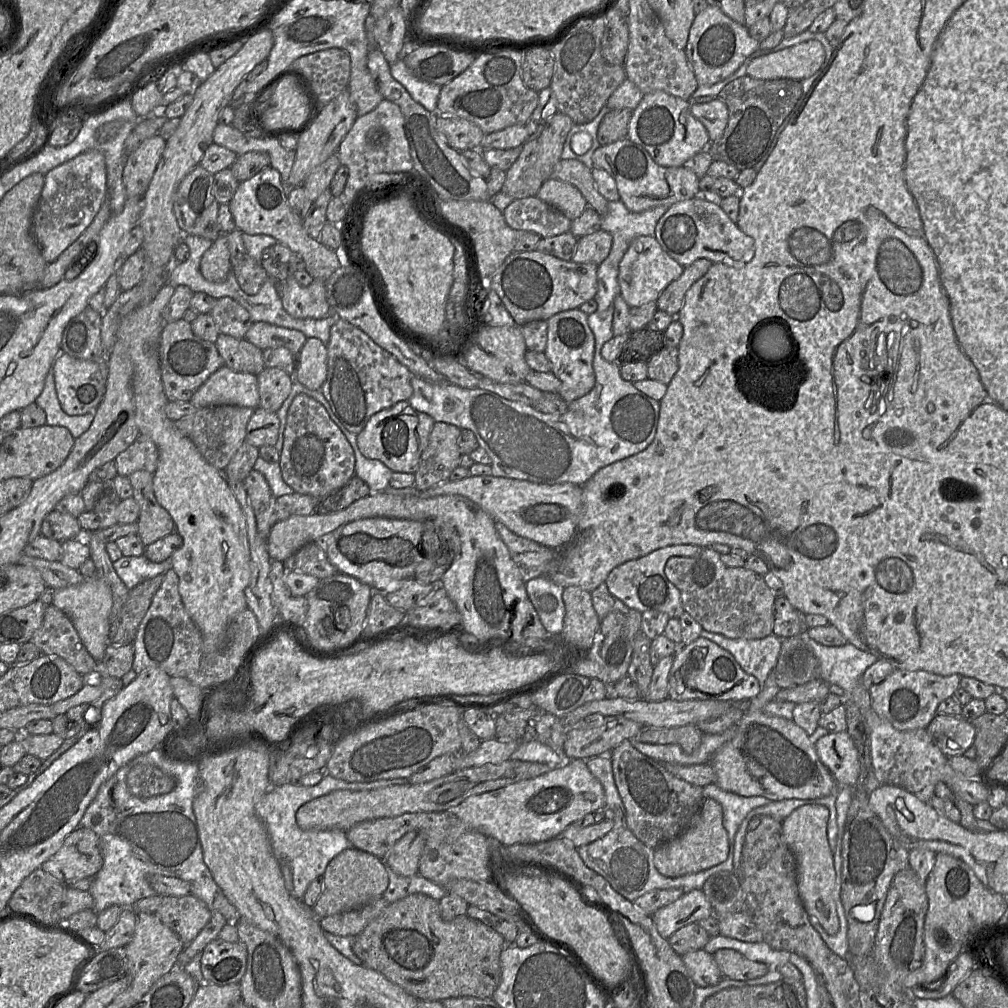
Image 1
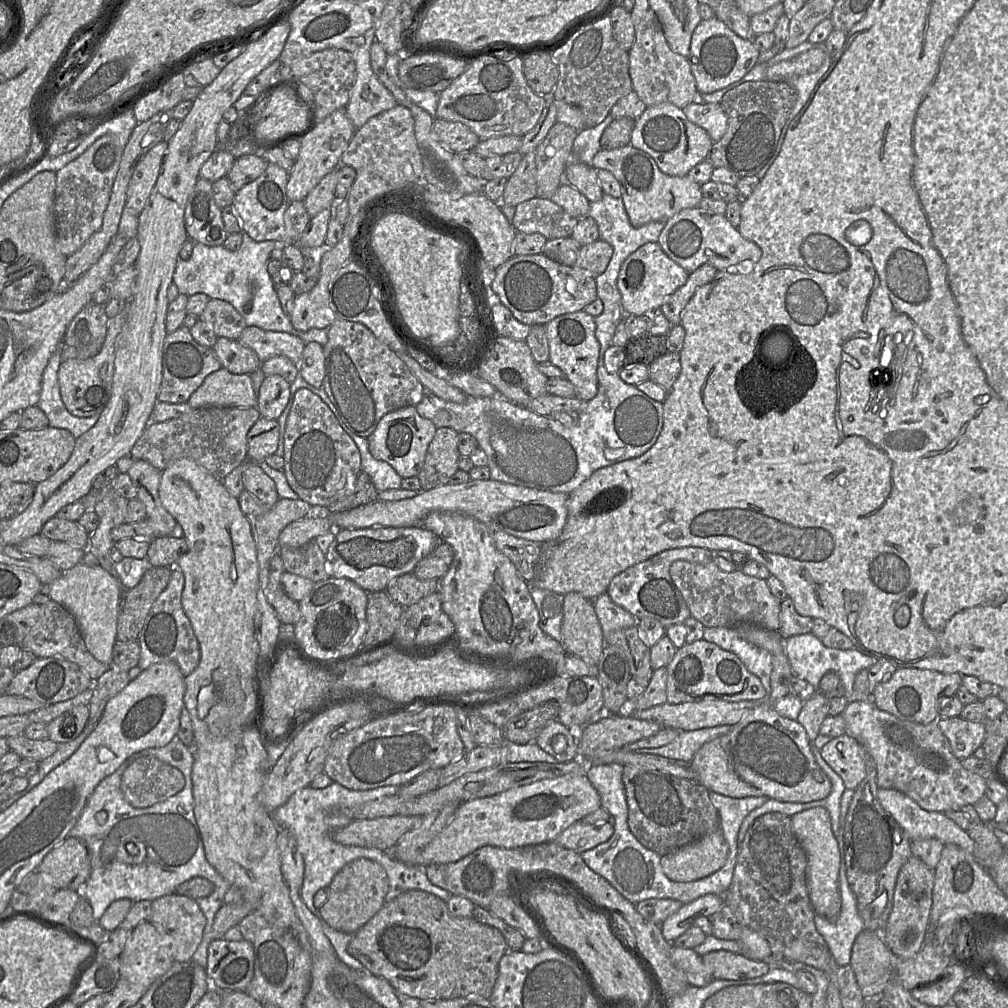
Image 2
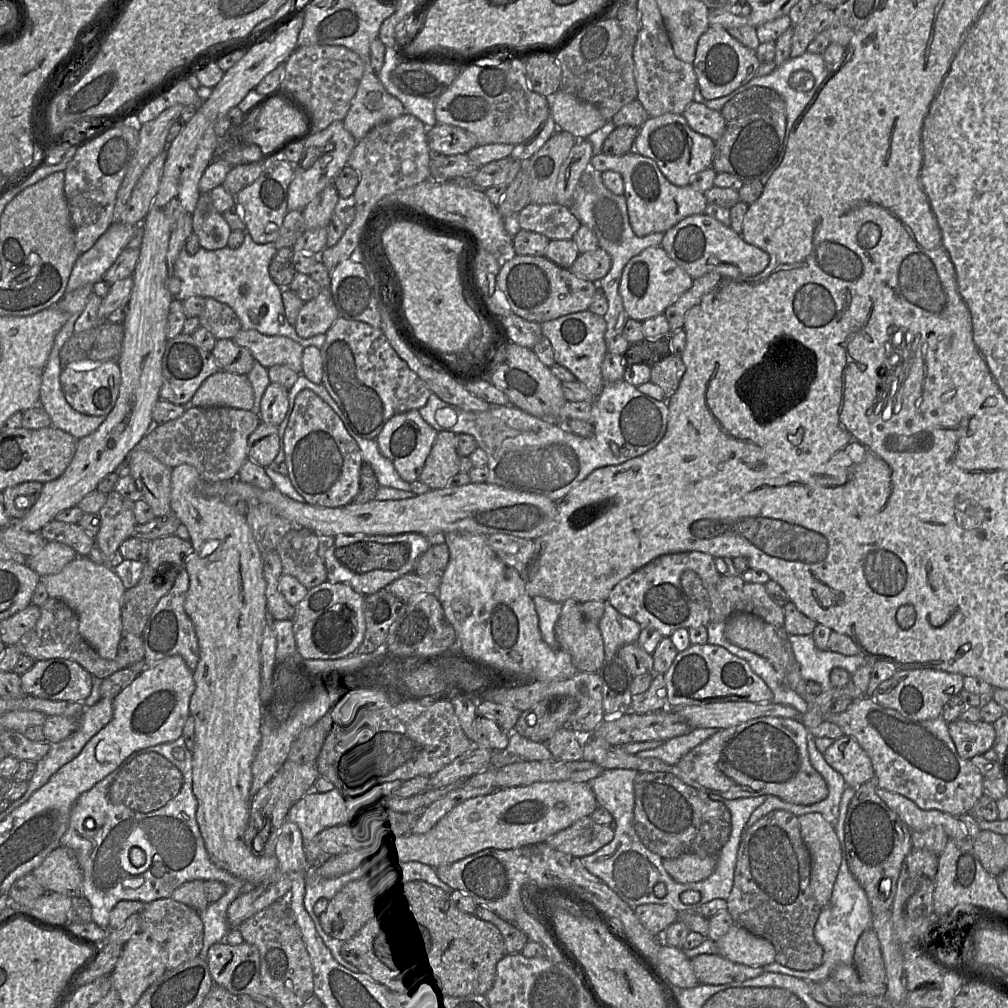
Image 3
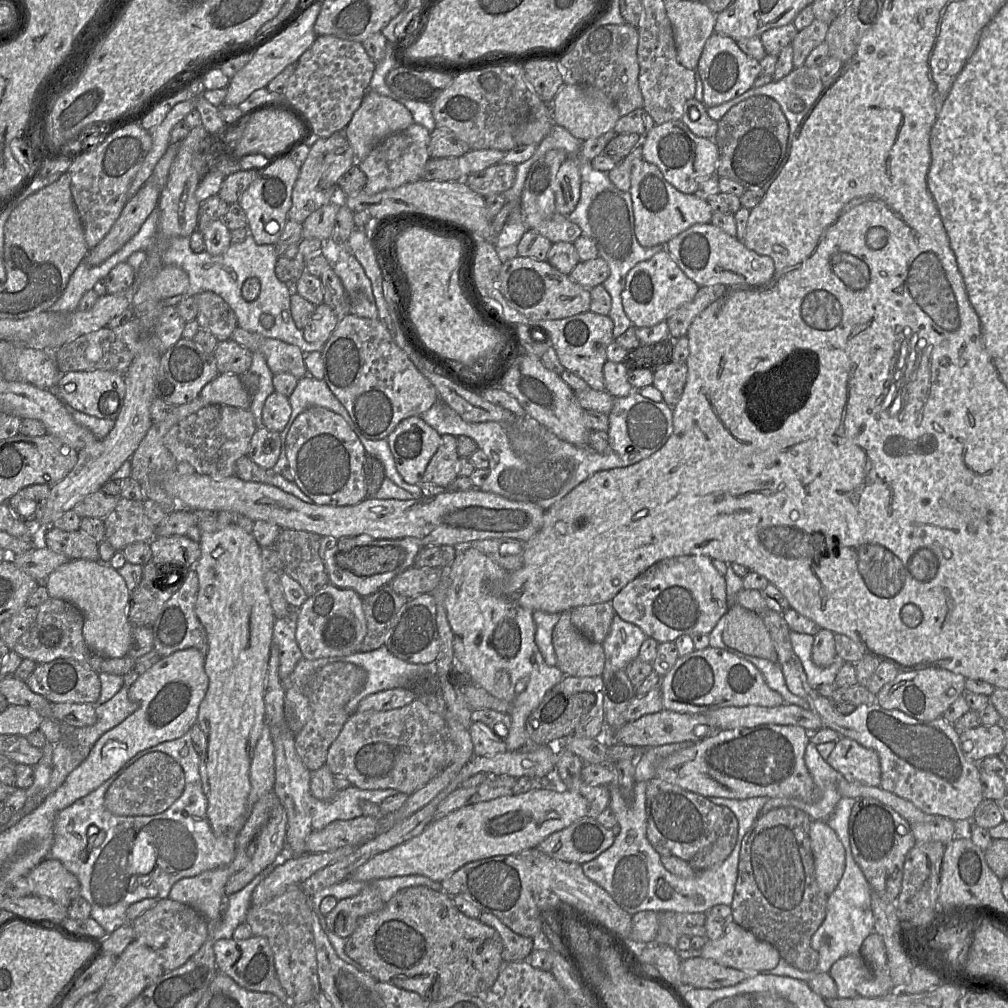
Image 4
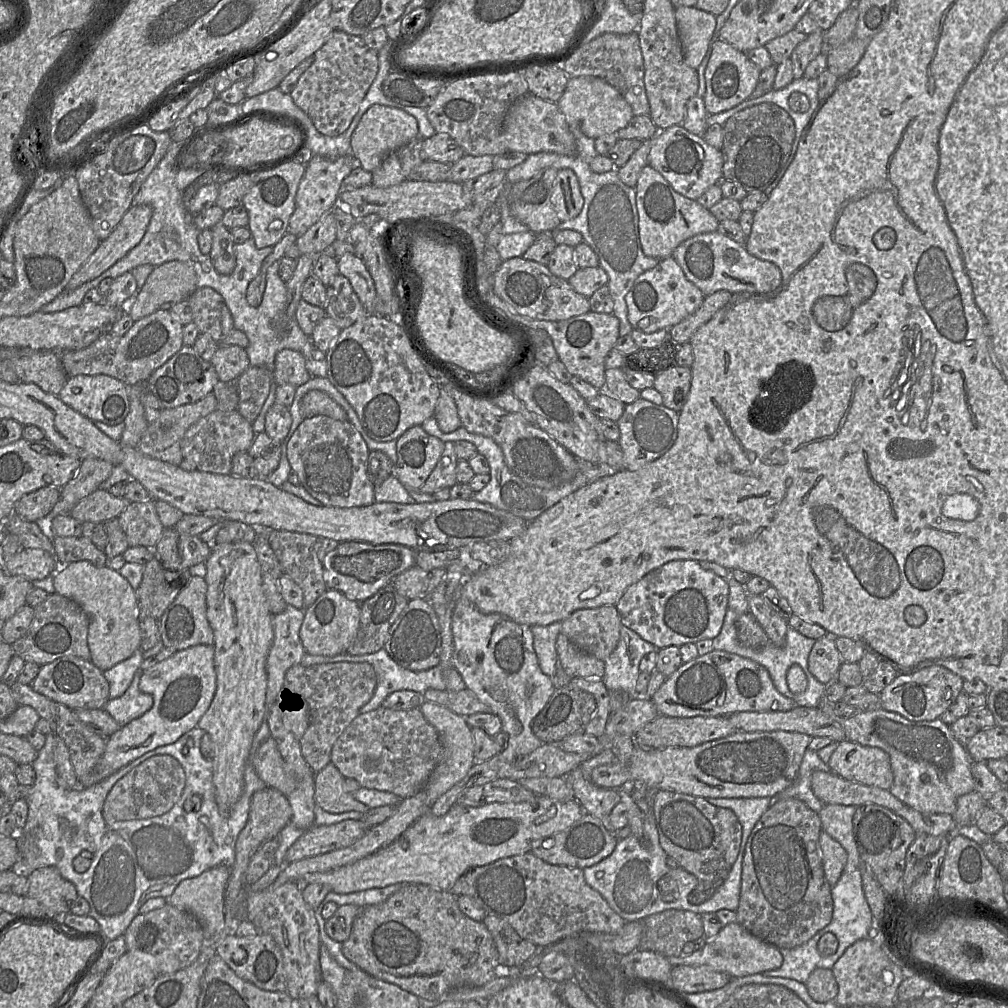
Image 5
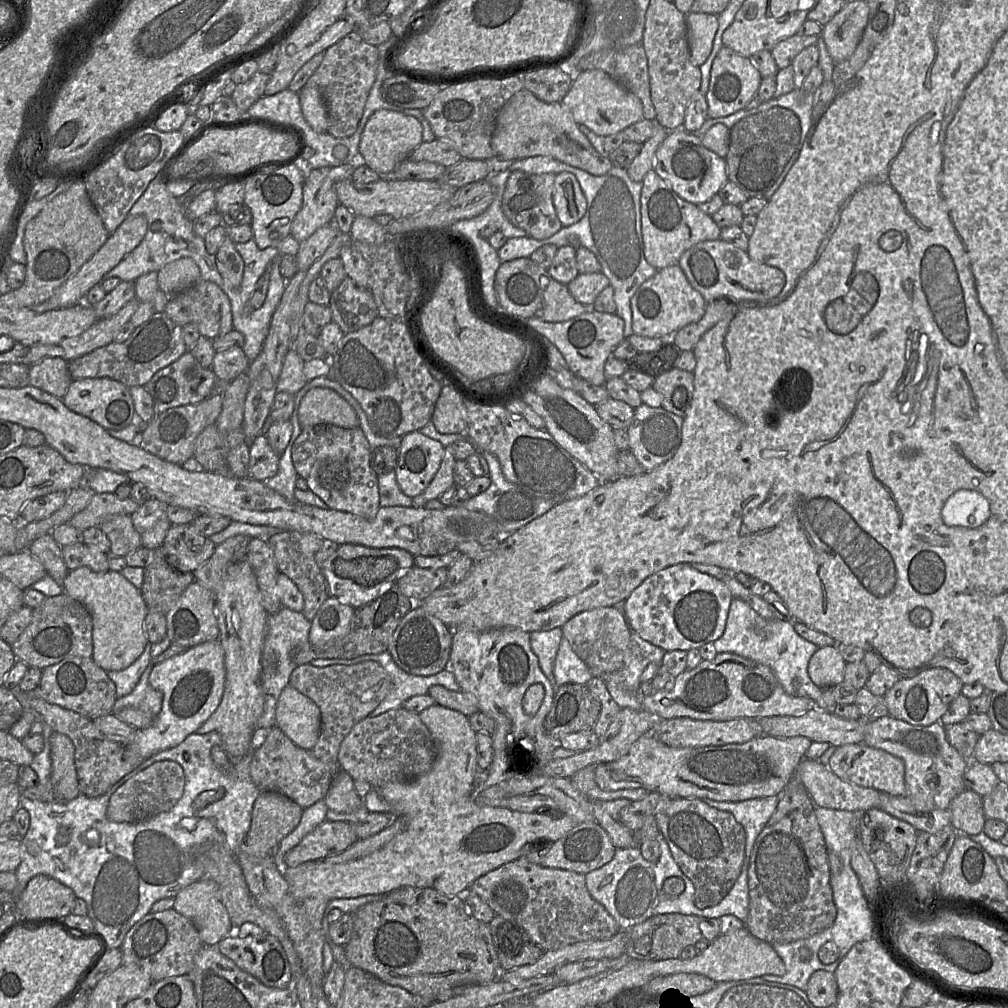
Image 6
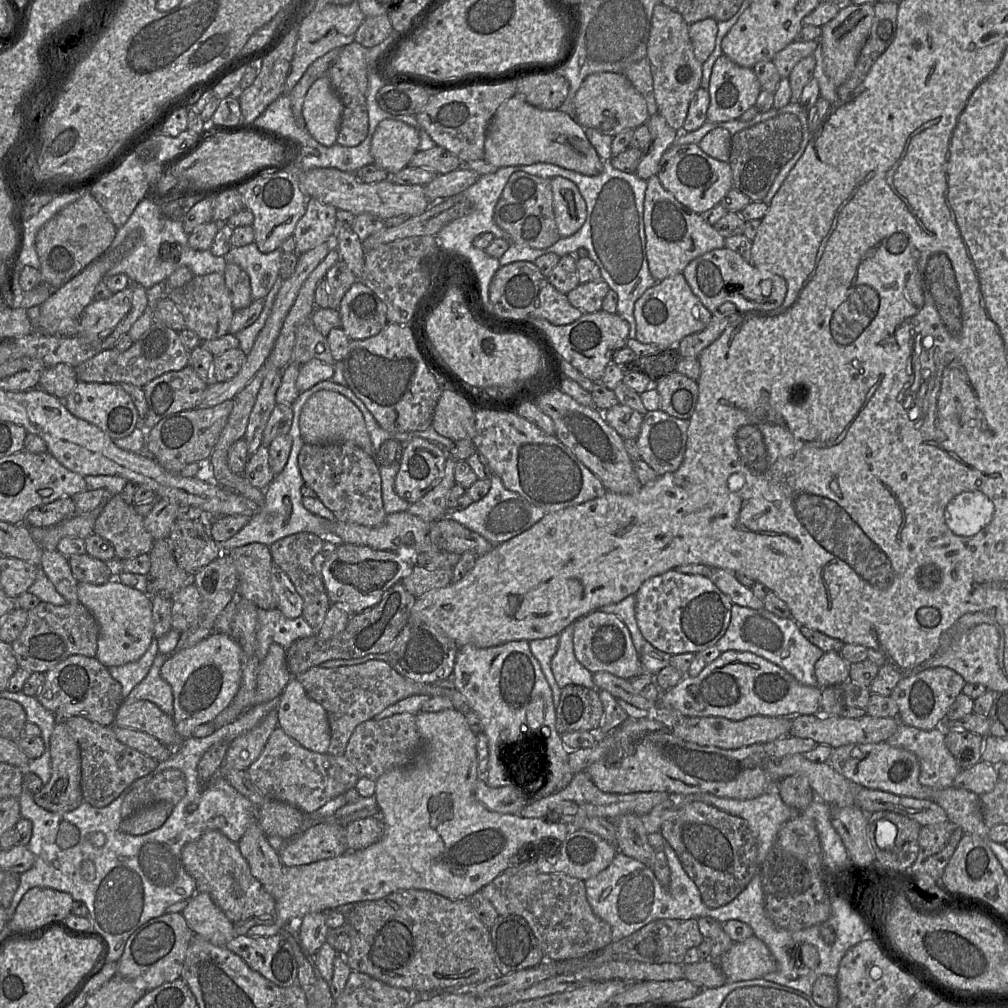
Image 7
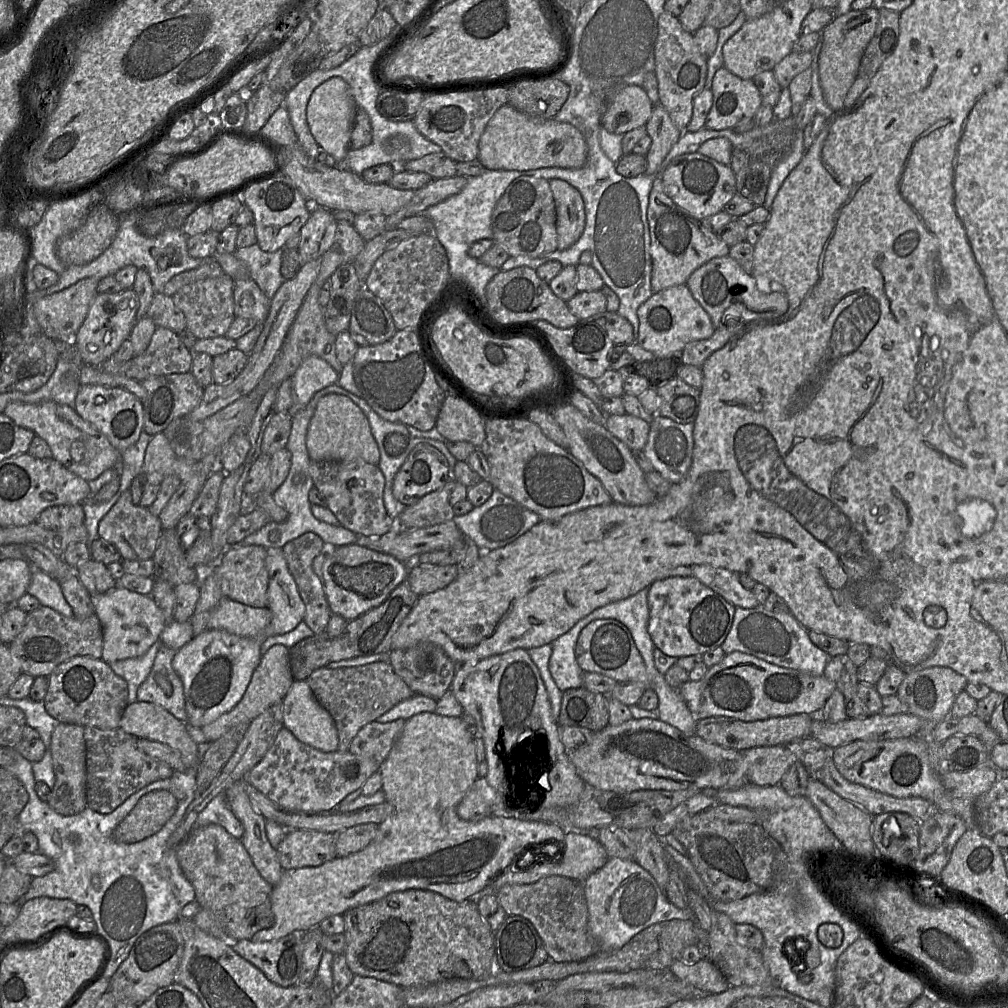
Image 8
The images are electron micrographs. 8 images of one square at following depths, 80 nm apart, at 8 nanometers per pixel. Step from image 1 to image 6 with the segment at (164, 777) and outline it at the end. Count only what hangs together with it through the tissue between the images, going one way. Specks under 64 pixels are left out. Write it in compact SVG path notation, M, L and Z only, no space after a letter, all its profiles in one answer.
M171 760L157 761L120 785L110 796L106 816L112 822L134 823L171 810L182 797L185 786L183 768Z

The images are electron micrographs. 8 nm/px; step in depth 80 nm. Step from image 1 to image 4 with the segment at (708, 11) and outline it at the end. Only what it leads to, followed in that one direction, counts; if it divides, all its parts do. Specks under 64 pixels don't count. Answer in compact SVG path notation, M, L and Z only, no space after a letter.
M713 33L705 43L697 71L703 83L703 103L706 107L721 105L742 95L754 85L762 73L759 61L743 52L730 37Z

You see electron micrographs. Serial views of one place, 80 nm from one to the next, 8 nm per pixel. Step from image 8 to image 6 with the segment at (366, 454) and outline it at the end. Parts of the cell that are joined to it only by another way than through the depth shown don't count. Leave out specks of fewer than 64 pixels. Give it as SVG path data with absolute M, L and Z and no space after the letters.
M327 387L310 389L302 398L298 417L301 427L333 424L343 428L359 427L353 407L336 391Z

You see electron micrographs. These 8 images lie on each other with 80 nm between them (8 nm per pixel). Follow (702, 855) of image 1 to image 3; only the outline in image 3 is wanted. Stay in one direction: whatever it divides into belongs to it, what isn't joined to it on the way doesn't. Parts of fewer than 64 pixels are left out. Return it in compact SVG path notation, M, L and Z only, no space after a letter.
M683 854L677 858L663 859L662 864L677 883L685 884L708 878L714 872L717 861L718 855Z

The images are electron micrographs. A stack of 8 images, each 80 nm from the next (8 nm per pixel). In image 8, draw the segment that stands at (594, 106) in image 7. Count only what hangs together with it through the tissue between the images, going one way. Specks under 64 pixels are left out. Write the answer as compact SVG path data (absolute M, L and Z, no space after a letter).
M614 87L608 92L601 126L611 134L624 135L645 126L652 114L653 106L642 87Z

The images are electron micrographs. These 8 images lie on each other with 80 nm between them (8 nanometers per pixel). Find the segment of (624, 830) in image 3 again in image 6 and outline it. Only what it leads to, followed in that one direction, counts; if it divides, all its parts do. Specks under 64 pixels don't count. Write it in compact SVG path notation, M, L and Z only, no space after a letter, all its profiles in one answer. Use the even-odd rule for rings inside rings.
M658 835L657 840L660 845L660 857L657 862L646 860L637 846L616 848L610 862L585 875L586 887L590 895L615 919L620 930L627 930L659 914L678 913L699 916L700 911L703 917L703 911L708 910L696 907L692 881L674 861L664 837ZM669 877L681 878L685 883L684 891L676 897L670 897L663 890L663 883Z

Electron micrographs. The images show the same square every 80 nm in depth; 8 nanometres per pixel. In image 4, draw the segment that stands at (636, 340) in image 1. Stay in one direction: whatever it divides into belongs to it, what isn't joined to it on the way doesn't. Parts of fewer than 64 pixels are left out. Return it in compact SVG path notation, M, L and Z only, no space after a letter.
M665 338L655 343L640 344L637 348L629 350L624 364L628 370L649 369L652 372L672 361L674 340Z

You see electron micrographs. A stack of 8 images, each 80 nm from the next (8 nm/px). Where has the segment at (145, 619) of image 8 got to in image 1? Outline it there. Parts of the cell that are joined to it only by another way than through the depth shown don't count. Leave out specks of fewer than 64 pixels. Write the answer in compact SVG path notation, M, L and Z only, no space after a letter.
M88 577L77 585L55 589L52 605L63 611L72 621L86 650L95 659L101 661L109 644L109 616L113 606L109 586L98 577Z

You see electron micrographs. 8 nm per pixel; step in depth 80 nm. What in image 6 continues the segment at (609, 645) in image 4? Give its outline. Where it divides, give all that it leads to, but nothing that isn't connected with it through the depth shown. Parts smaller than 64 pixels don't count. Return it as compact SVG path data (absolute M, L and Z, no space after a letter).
M631 632L623 667L618 671L594 677L603 679L612 699L621 709L643 710L638 700L640 676L648 664L655 663L660 666L665 652Z

